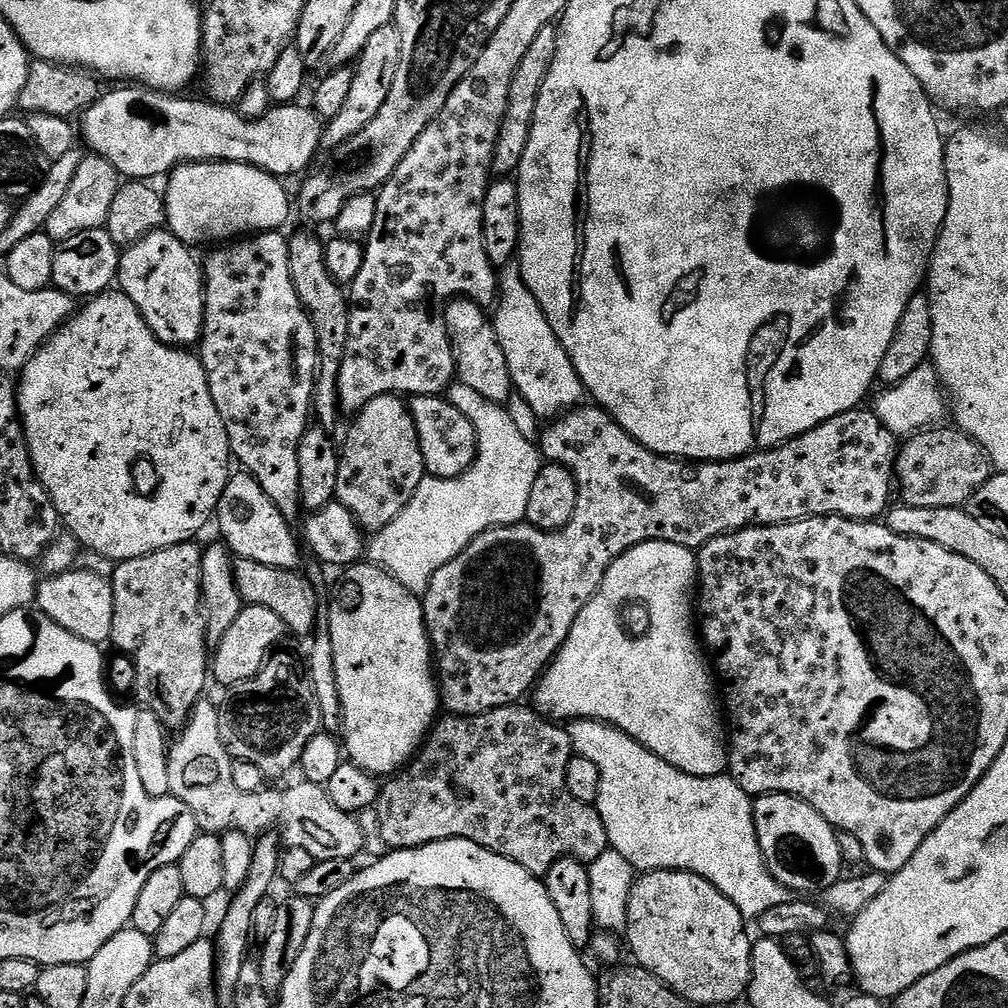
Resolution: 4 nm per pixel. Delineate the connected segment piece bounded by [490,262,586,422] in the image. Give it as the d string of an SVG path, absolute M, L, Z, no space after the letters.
M513 262L499 269L498 299L494 311L496 317L493 315L490 323L498 334L502 354L506 354L506 366L510 366L515 395L524 399L544 422L551 422L581 407L583 400L580 399L586 396L584 383L578 378L578 370L574 370L574 362L570 362L570 354L566 354L562 342L558 342L558 334L554 334L550 322L546 322L538 298L530 294L519 263Z

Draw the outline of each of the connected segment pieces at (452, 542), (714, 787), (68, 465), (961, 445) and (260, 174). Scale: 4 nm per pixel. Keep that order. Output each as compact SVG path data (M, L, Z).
M459 382L449 387L446 398L450 406L466 414L470 426L474 426L476 461L458 478L439 480L436 476L425 475L402 514L366 544L366 556L371 563L402 582L406 590L417 594L423 594L433 574L442 570L446 562L458 558L474 538L491 528L524 520L530 489L542 467L539 447L522 438L505 405L490 402Z
M577 720L566 728L573 753L590 758L600 775L600 793L595 807L606 826L611 850L603 852L593 864L587 865L590 874L590 895L594 901L595 927L604 934L623 933L628 926L628 899L634 883L632 864L641 873L693 872L710 882L746 918L759 918L774 906L782 906L790 898L788 889L770 874L758 846L758 834L752 813L753 797L738 786L731 775L691 776L662 762L650 750L643 748L625 732L619 732L599 720Z
M109 290L100 293L99 296L93 296L87 301L88 304L79 309L68 321L64 327L58 329L42 347L36 351L36 355L29 360L27 366L19 373L18 387L16 390L16 406L20 423L24 425L24 440L28 444L28 453L32 459L32 469L36 472L36 479L48 491L48 497L54 502L56 513L59 514L63 527L67 529L71 535L75 536L77 544L83 546L99 555L104 555L106 559L113 562L129 560L130 558L142 558L151 552L157 552L163 548L169 548L175 544L187 544L197 539L196 535L207 526L216 515L216 507L220 505L222 494L228 485L228 477L230 469L228 469L228 460L230 461L230 449L228 447L228 435L226 434L226 426L222 422L222 414L218 414L218 406L214 406L214 398L210 394L210 382L208 381L208 371L204 369L204 364L200 360L199 355L193 354L191 351L178 348L170 344L163 344L158 337L150 330L150 326L144 320L143 314L138 310L138 306L134 306L134 302L130 302L130 298L119 290Z
M949 426L925 430L905 439L896 454L895 479L903 503L910 506L931 508L964 508L968 499L994 475L992 461L970 439L970 437Z
M210 160L207 162L189 162L180 165L179 168L173 168L170 175L167 177L168 192L164 196L164 205L168 211L168 219L166 221L167 231L174 233L182 243L189 246L197 246L196 244L212 244L208 246L216 246L221 242L231 241L233 238L244 238L249 234L258 232L275 232L283 229L284 223L288 220L288 192L283 188L281 181L275 176L271 176L269 172L263 172L261 168L256 168L252 164L231 164L225 160Z

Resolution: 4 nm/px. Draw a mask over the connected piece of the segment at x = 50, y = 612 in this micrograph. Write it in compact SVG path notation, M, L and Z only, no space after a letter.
M79 568L43 579L37 585L35 598L37 609L53 624L97 646L103 645L104 641L107 643L112 637L115 601L112 584L107 577Z

